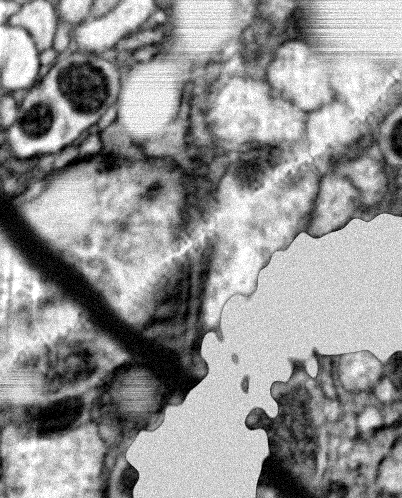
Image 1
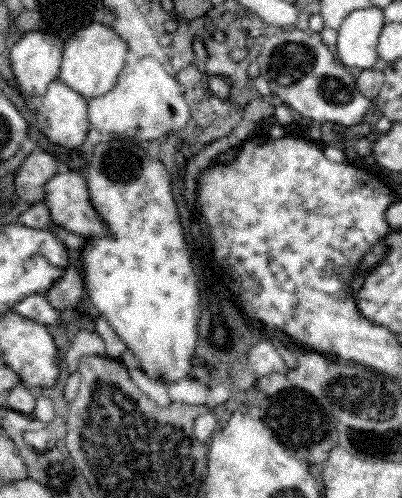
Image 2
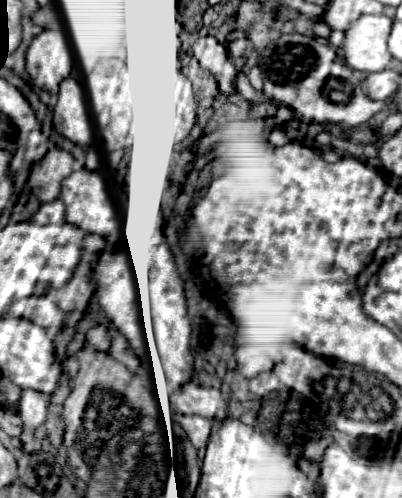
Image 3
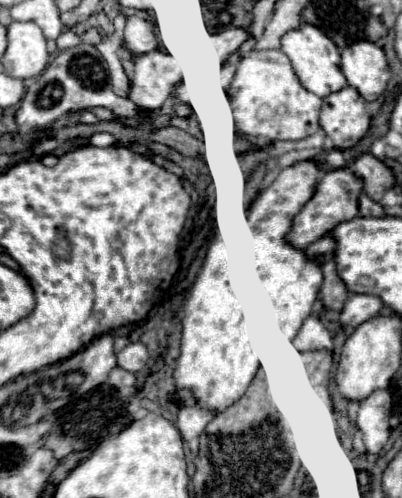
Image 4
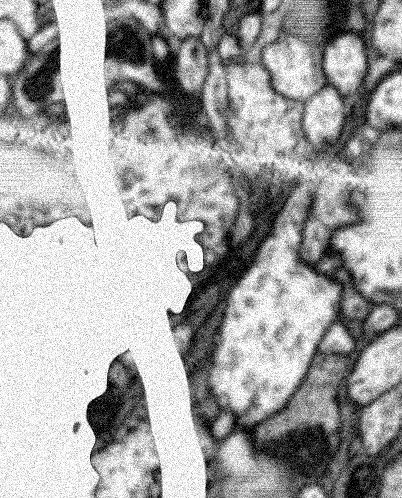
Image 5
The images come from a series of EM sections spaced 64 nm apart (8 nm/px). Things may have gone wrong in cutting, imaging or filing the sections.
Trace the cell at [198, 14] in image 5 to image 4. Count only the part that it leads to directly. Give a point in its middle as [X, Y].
[139, 39]

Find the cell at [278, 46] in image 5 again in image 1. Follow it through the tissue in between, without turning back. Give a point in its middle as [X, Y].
[302, 73]

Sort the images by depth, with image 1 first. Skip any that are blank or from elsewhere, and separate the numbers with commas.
1, 2, 3, 4, 5

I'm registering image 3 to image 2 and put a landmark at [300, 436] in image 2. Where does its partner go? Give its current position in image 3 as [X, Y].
[293, 440]

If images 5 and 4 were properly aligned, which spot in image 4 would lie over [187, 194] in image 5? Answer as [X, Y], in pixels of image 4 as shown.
[140, 200]

